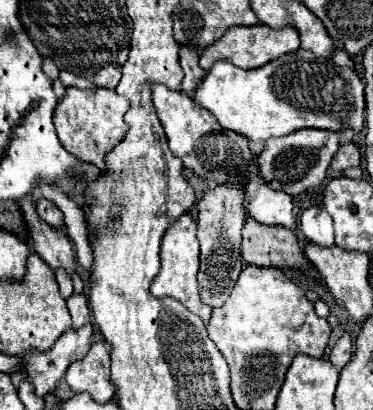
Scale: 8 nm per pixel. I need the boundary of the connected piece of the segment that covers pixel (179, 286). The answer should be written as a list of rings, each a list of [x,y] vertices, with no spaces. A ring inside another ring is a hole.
[[[183,214],[177,222],[169,226],[169,230],[163,236],[161,242],[161,270],[155,276],[151,284],[151,294],[153,296],[171,296],[179,300],[187,310],[197,314],[205,324],[211,318],[211,308],[201,304],[199,300],[199,288],[197,288],[197,270],[199,270],[199,242],[195,238],[197,222],[193,220],[191,214]]]

